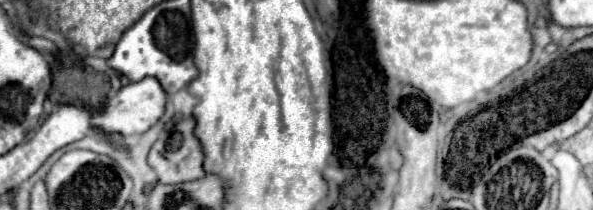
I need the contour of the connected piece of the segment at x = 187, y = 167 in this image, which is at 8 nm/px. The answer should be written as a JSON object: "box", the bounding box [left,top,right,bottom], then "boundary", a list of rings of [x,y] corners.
{"box":[149,117,205,185],"boundary":[[[193,117],[181,119],[175,125],[175,133],[181,135],[179,149],[171,151],[165,143],[155,143],[149,153],[149,165],[155,169],[159,183],[175,185],[185,181],[195,181],[205,177],[203,171],[203,151],[193,135]]]}

